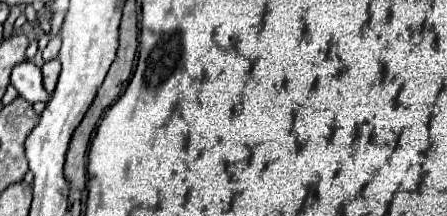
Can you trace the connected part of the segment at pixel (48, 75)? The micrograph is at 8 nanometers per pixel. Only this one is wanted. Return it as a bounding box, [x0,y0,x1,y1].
[41,58,61,94]

